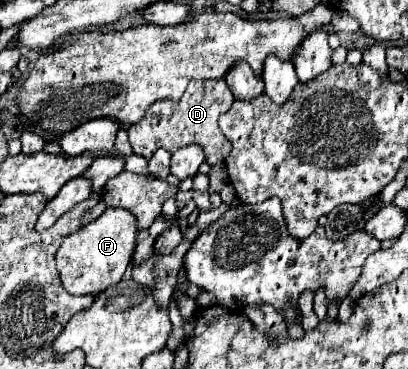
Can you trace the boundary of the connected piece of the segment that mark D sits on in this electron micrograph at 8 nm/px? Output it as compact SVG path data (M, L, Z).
M192 80L180 102L170 102L170 100L154 102L140 122L128 126L126 132L130 136L134 154L150 158L158 148L176 152L182 146L200 144L206 152L206 162L210 166L224 162L224 158L228 158L230 146L228 146L228 140L224 138L224 134L220 134L218 116L222 112L230 110L232 102L234 102L234 94L230 92L230 88L224 80Z

